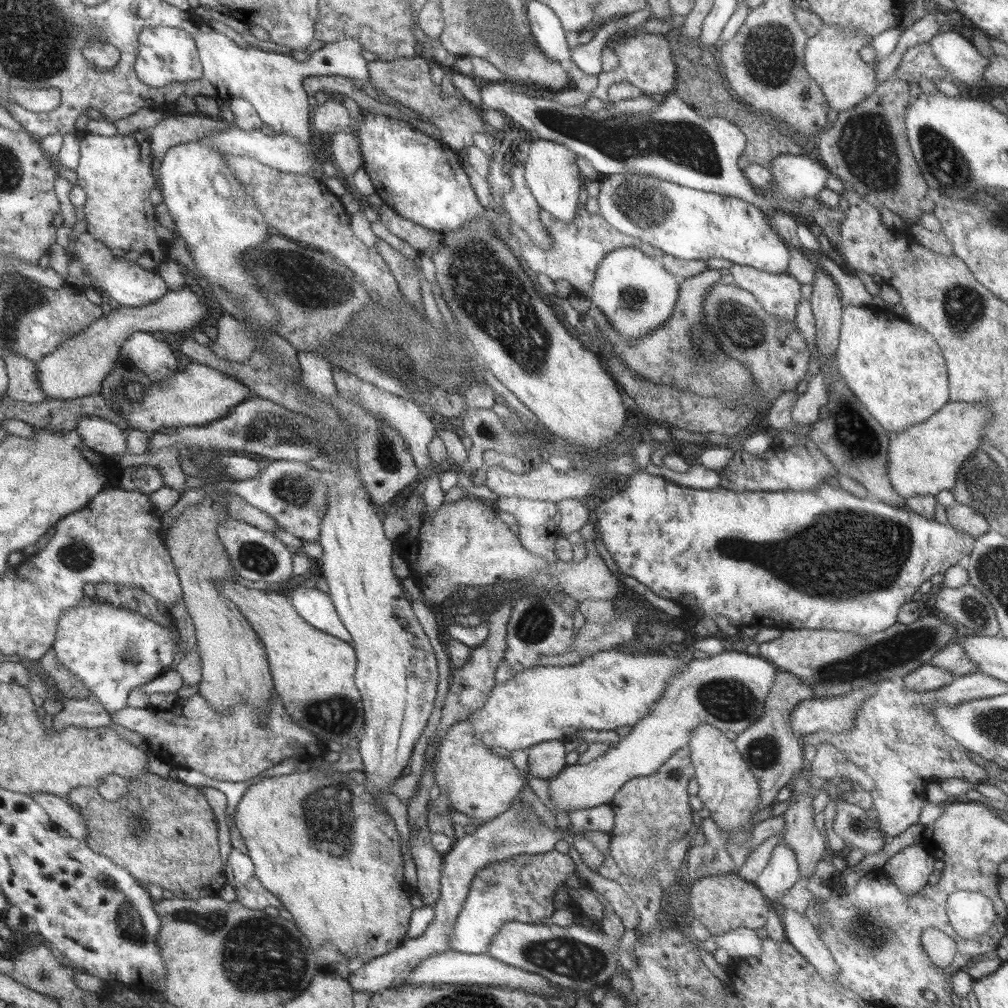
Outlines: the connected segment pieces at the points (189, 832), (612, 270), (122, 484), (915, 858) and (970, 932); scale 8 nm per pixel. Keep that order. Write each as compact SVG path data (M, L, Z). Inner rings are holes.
M147 771L129 783L129 794L112 802L105 799L99 791L90 786L82 786L66 795L69 803L74 803L84 817L89 835L85 839L92 849L118 863L131 872L143 885L157 885L169 890L174 896L184 900L196 900L201 897L219 897L218 892L224 886L224 866L220 862L220 850L216 840L217 824L212 807L198 788L176 779L163 779Z
M626 247L603 258L587 295L614 329L629 342L634 342L659 329L672 316L679 300L679 284L659 261L644 254L643 250Z
M133 465L123 470L118 486L124 490L142 491L144 494L156 492L165 486L162 473L146 465Z
M910 845L886 861L882 870L884 876L887 877L896 887L902 891L902 895L914 895L918 891L922 891L928 885L928 877L934 872L934 856L931 856L924 845Z
M958 891L949 895L946 911L958 939L967 943L982 937L997 921L990 898L974 892Z

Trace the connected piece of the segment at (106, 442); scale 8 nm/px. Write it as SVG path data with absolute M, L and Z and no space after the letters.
M92 416L78 420L76 432L83 436L84 445L102 457L114 454L128 454L126 451L127 434L113 423Z

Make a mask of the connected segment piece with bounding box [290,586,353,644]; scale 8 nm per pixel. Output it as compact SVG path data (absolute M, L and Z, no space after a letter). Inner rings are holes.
M298 586L290 594L295 609L312 623L312 626L352 644L351 633L339 617L338 611L334 610L335 603L330 597L331 595L317 588L302 588L302 586Z

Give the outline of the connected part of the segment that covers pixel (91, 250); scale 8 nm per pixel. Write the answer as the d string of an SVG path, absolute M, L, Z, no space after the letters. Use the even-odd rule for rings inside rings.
M88 232L74 233L71 235L70 245L67 252L70 253L70 260L81 260L90 276L94 288L104 290L109 298L114 298L120 306L142 307L147 304L159 301L168 291L168 286L159 273L148 271L138 262L131 259L120 258L107 246L107 243L100 242L94 235Z

